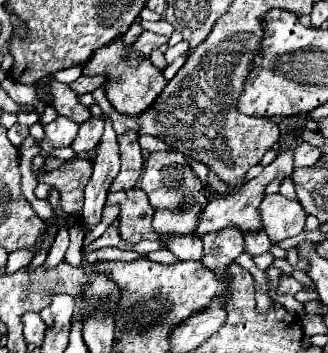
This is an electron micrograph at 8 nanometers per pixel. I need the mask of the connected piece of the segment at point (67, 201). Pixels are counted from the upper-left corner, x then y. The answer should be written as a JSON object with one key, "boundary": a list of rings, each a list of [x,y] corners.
{"boundary":[[[34,158],[32,172],[36,174],[38,182],[46,182],[60,192],[60,206],[66,214],[76,214],[78,220],[82,218],[82,204],[84,204],[84,186],[92,176],[92,162],[88,160],[70,160],[46,174],[40,174],[42,158]]]}

